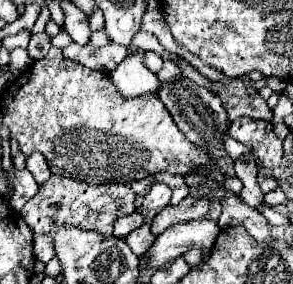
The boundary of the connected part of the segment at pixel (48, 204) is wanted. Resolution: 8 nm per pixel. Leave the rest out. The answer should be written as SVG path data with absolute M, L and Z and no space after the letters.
M53 174L39 192L21 208L21 218L29 224L35 234L55 234L63 226L79 226L81 230L95 230L105 238L113 236L113 222L121 216L135 212L135 192L129 184L107 182L107 184L87 184L67 176Z

